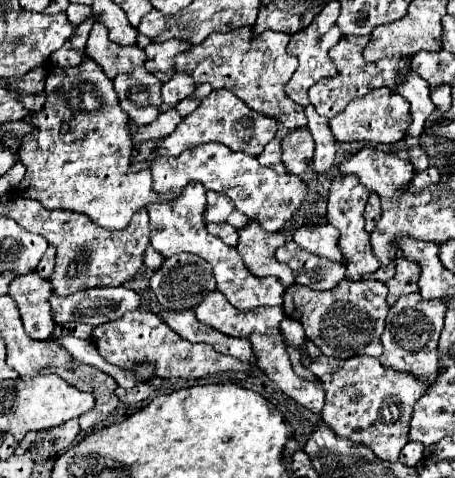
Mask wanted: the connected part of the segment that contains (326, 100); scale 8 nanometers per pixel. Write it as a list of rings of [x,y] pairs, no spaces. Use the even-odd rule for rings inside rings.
[[[343,37],[331,51],[331,59],[337,65],[337,77],[321,79],[321,83],[309,89],[311,105],[317,109],[321,117],[335,117],[339,115],[349,101],[367,95],[373,89],[387,87],[391,93],[397,93],[397,85],[405,81],[405,75],[411,71],[411,61],[377,61],[369,63],[363,59],[363,51],[369,43],[369,37]]]

